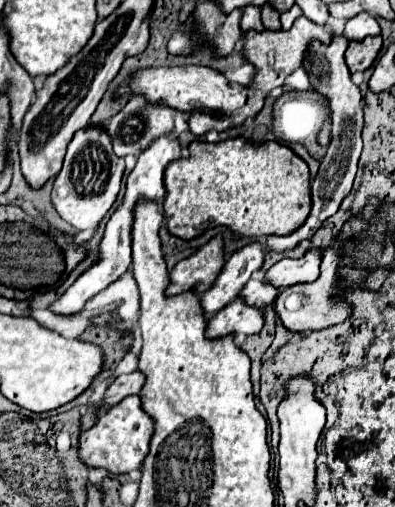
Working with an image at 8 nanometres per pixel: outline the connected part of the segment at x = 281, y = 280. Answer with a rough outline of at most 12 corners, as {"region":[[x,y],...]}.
{"region":[[322,253],[302,259],[282,259],[266,281],[280,289],[314,281]]}

